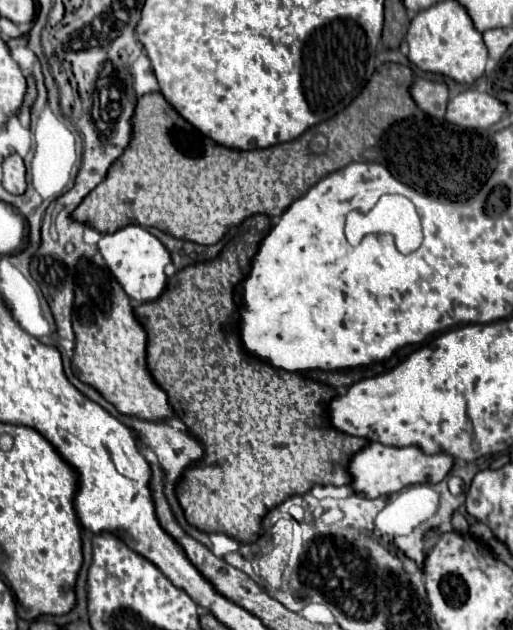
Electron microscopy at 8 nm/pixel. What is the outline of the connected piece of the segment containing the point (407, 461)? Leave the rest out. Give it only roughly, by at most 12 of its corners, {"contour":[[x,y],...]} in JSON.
{"contour":[[368,443],[348,463],[366,499],[440,483],[454,459]]}

